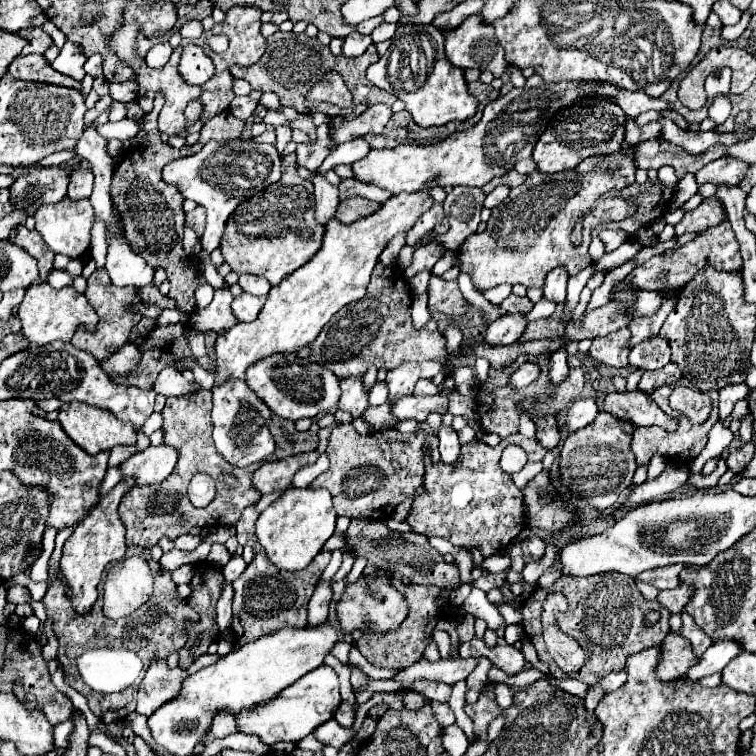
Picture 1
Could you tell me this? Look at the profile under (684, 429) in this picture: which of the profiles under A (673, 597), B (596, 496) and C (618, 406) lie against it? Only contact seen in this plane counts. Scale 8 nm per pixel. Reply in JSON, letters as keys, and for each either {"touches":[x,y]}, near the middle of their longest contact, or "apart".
{"A":"apart","B":{"touches":[631,448]},"C":{"touches":[664,413]}}

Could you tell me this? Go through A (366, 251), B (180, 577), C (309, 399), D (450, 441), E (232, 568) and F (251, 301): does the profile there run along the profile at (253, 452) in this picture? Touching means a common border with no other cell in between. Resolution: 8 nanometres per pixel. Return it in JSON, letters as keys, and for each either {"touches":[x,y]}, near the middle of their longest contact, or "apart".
{"A":{"touches":[229,379]},"B":"apart","C":{"touches":[259,397]},"D":"apart","E":"apart","F":"apart"}

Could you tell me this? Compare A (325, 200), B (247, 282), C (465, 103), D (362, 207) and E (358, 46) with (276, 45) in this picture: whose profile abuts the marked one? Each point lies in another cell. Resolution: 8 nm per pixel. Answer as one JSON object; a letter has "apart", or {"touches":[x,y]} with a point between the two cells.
{"A":"apart","B":"apart","C":{"touches":[374,85]},"D":"apart","E":{"touches":[357,55]}}

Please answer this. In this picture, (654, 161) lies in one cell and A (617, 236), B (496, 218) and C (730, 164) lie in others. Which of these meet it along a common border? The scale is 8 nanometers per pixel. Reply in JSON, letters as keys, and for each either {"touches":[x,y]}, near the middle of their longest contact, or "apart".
{"A":"apart","B":{"touches":[631,159]},"C":{"touches":[709,162]}}

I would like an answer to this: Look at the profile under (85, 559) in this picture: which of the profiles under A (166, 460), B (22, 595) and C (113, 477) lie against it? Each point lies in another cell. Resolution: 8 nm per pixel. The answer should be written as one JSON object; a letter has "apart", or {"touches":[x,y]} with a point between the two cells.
{"A":{"touches":[130,480]},"B":"apart","C":{"touches":[108,491]}}

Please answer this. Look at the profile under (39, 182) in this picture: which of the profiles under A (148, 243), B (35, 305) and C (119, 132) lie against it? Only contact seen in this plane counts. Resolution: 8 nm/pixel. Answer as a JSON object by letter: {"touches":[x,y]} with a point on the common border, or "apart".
{"A":"apart","B":"apart","C":"apart"}

